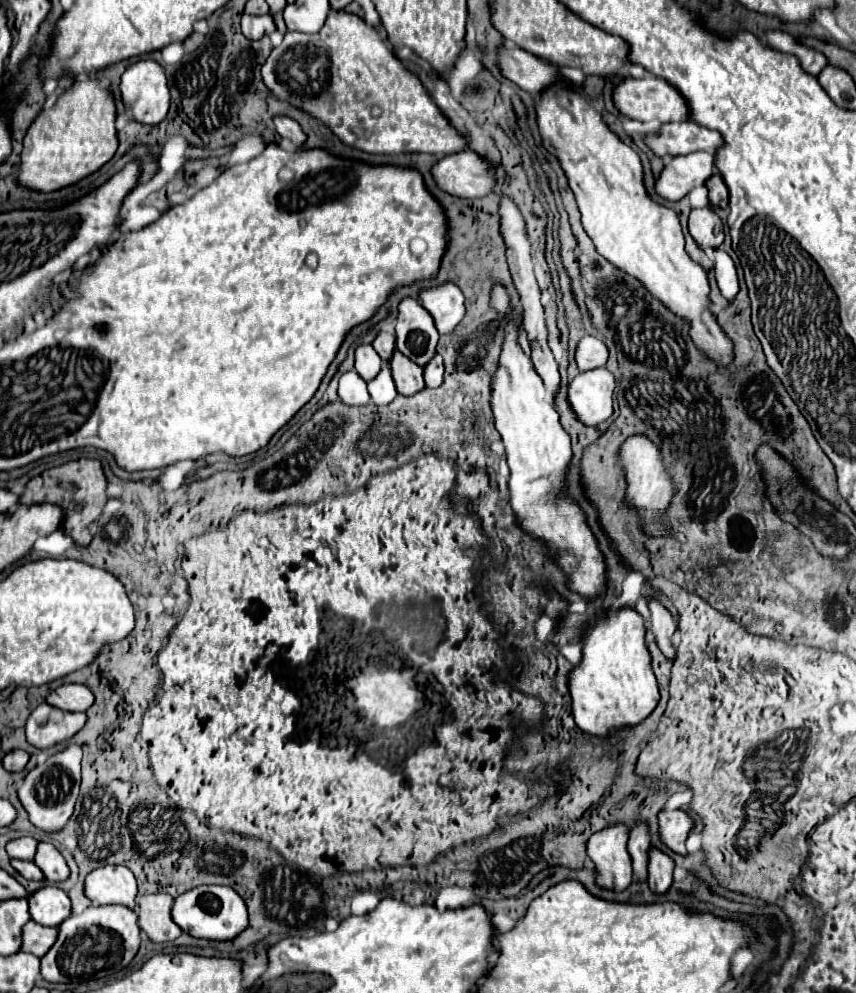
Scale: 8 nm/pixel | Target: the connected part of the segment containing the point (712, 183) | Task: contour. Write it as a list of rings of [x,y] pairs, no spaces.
[[[713,175],[713,179],[709,179],[709,183],[707,183],[707,189],[709,189],[711,205],[725,209],[727,201],[729,201],[729,191],[727,191],[727,185],[723,183],[721,175]]]

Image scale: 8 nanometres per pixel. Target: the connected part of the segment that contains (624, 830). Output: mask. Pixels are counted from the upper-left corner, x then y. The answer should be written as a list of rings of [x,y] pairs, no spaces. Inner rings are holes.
[[[625,823],[609,825],[603,831],[591,835],[587,843],[589,859],[599,873],[597,883],[607,889],[625,889],[633,881],[631,855],[627,851],[629,827]]]

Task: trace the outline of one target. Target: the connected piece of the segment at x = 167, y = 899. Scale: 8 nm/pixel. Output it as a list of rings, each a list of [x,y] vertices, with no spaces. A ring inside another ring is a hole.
[[[167,893],[143,895],[139,899],[139,927],[153,943],[165,943],[177,939],[183,931],[171,919],[173,897]]]

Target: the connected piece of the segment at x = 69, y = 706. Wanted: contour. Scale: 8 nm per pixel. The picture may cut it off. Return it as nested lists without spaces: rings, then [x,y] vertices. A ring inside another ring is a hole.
[[[61,685],[47,697],[49,705],[71,713],[87,711],[93,705],[93,701],[95,697],[85,685]]]

